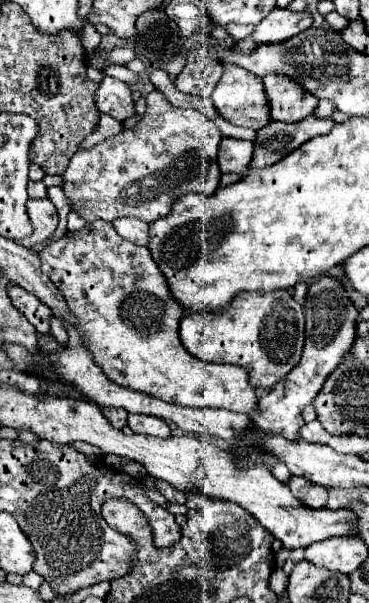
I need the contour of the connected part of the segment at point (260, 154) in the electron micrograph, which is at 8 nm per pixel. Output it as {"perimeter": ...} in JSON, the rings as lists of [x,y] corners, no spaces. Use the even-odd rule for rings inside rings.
{"perimeter":[[[311,116],[309,124],[311,126],[307,126],[307,118],[293,126],[285,126],[281,122],[269,122],[261,130],[257,130],[255,150],[253,150],[249,168],[257,170],[257,168],[267,168],[279,162],[281,158],[285,158],[289,152],[299,148],[309,138],[327,132],[333,122]]]}

